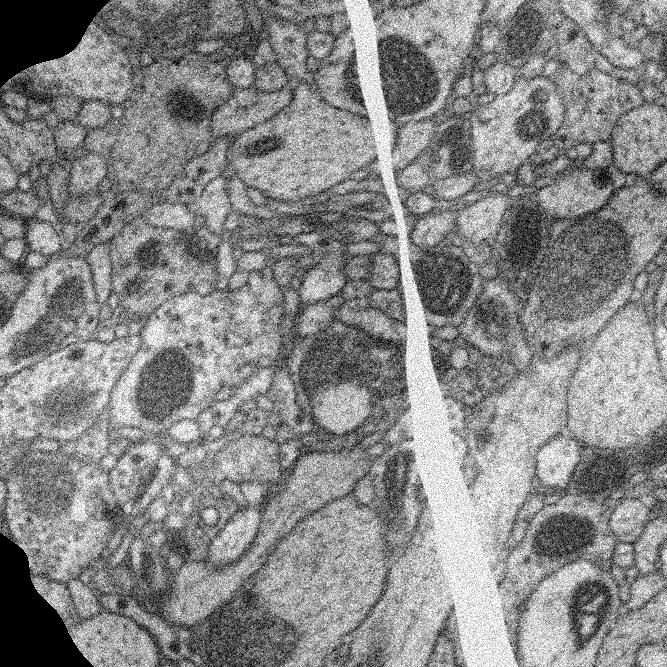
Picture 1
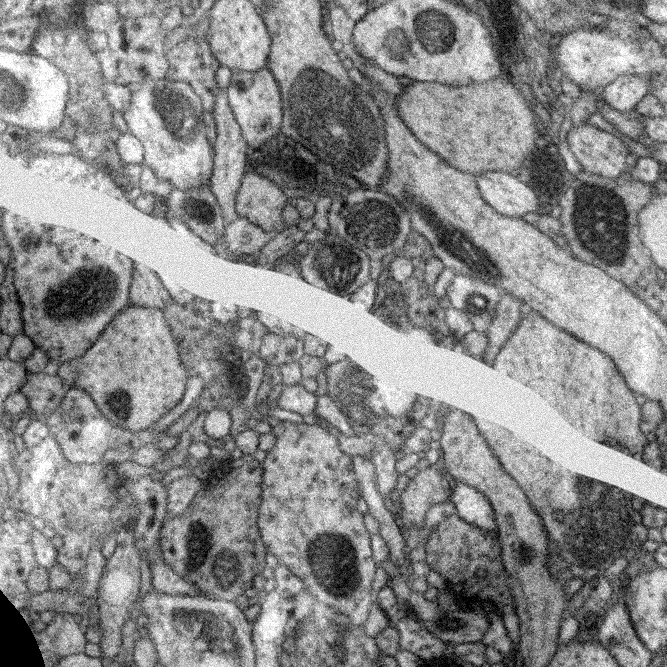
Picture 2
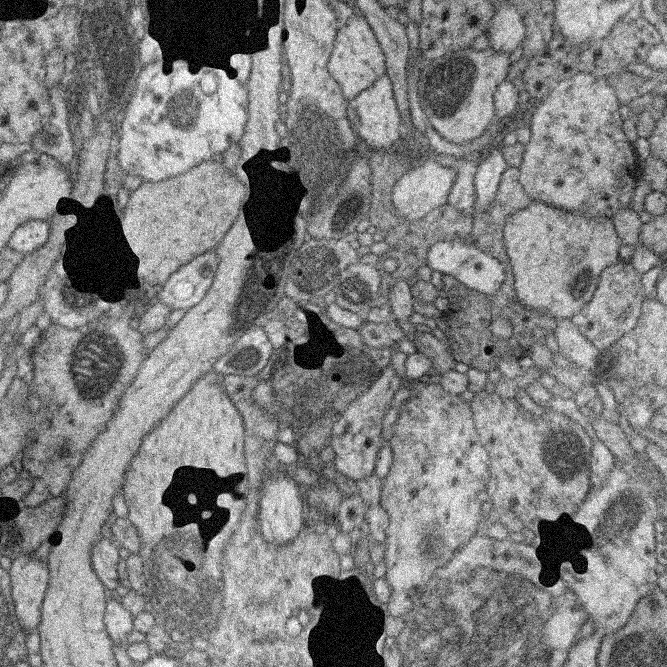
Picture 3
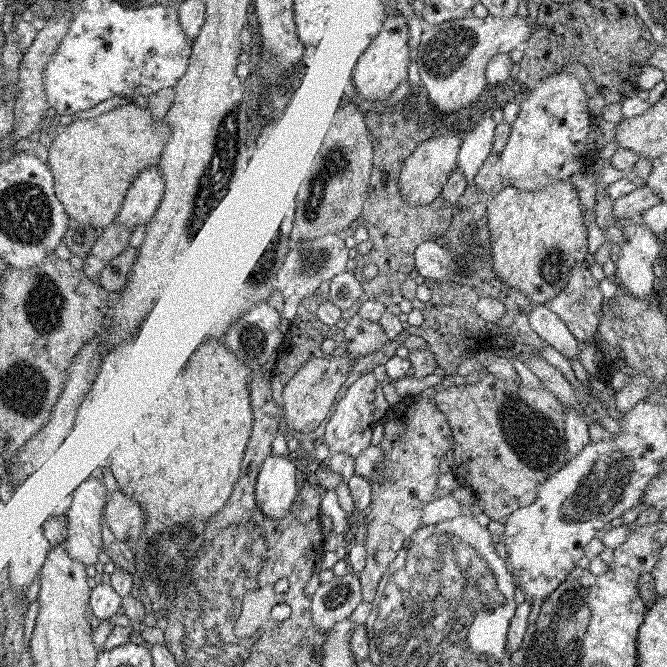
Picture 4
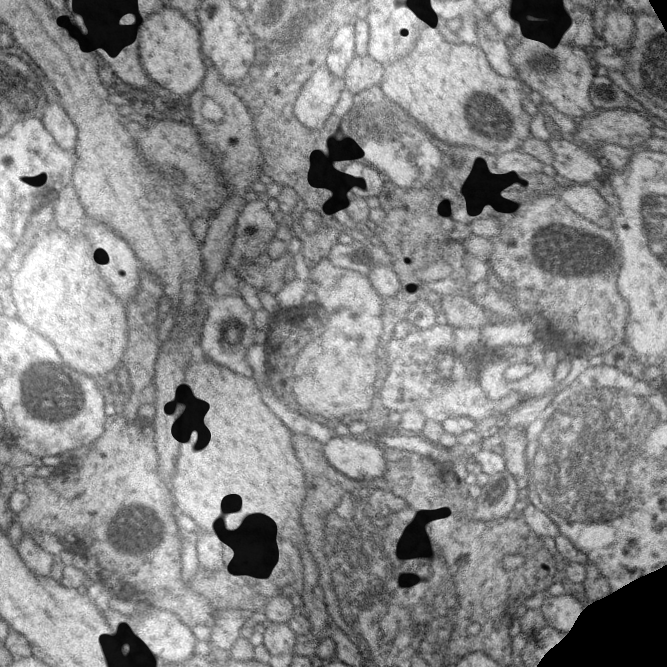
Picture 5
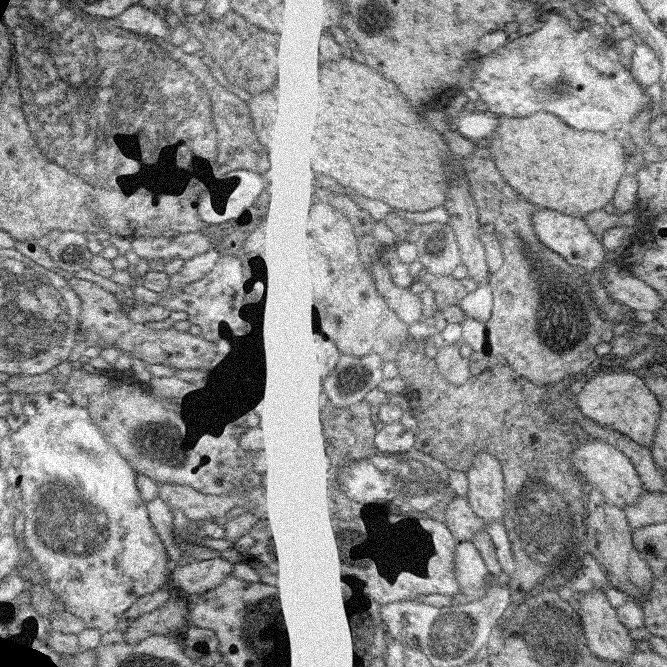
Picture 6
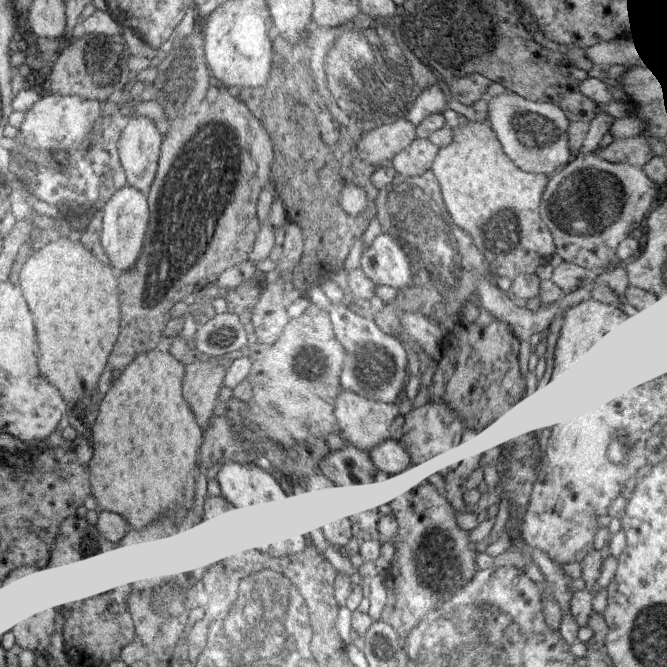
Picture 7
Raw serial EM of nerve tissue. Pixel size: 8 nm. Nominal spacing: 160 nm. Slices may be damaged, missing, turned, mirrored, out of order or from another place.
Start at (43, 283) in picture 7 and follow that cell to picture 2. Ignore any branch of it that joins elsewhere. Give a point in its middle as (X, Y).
(474, 129)

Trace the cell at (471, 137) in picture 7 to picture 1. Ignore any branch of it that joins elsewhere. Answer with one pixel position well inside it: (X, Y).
(298, 152)

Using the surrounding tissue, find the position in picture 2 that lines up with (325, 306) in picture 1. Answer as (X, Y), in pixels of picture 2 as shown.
(312, 389)

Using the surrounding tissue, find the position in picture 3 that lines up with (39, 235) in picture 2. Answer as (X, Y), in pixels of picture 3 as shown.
(595, 113)

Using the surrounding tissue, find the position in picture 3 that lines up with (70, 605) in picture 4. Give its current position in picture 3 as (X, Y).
(81, 614)

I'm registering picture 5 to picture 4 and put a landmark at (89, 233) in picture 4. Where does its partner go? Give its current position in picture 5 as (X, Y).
(111, 366)

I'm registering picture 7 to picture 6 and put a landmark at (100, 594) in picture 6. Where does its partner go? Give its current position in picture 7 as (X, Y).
(652, 388)

